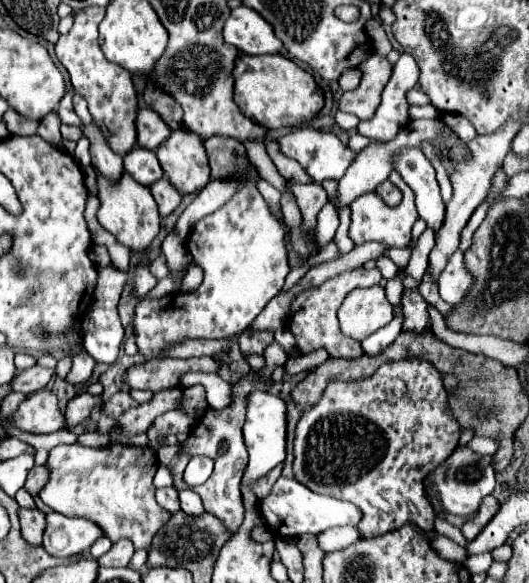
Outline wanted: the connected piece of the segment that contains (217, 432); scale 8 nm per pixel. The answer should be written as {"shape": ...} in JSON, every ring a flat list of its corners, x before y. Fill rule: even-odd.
{"shape":[[273,341,265,349,265,355,263,357,267,361,267,367,261,373,263,381,255,381,255,379,249,377,249,379,243,379,237,385,233,385,233,405,229,409,225,409,225,411,213,411,213,409,209,409,203,415,201,423,193,429,189,441,185,443,185,451,181,455,179,455,179,445,175,445,175,447,169,447,169,445,167,447,161,447,159,453,157,453,159,461,165,463,171,469,173,481,175,481,175,487,177,489,187,489,187,485,183,481,183,469,185,469,189,457,193,457,193,455,205,455,205,457,213,459,215,467,213,467,211,477,203,485,193,487,193,491,199,493,205,511,209,511,215,517,219,517,227,525,227,529,231,529,231,533,235,533,239,529,239,525,243,523,243,499,241,499,241,491,239,491,239,481,241,481,243,469,247,465,247,449,243,445,243,433,241,433,243,423,245,423,245,399,247,399,247,395,253,389,261,389,261,391,267,391,269,389,269,385,271,385,271,371,277,365,283,365,285,363,287,353,285,353,285,349,277,341]]}

